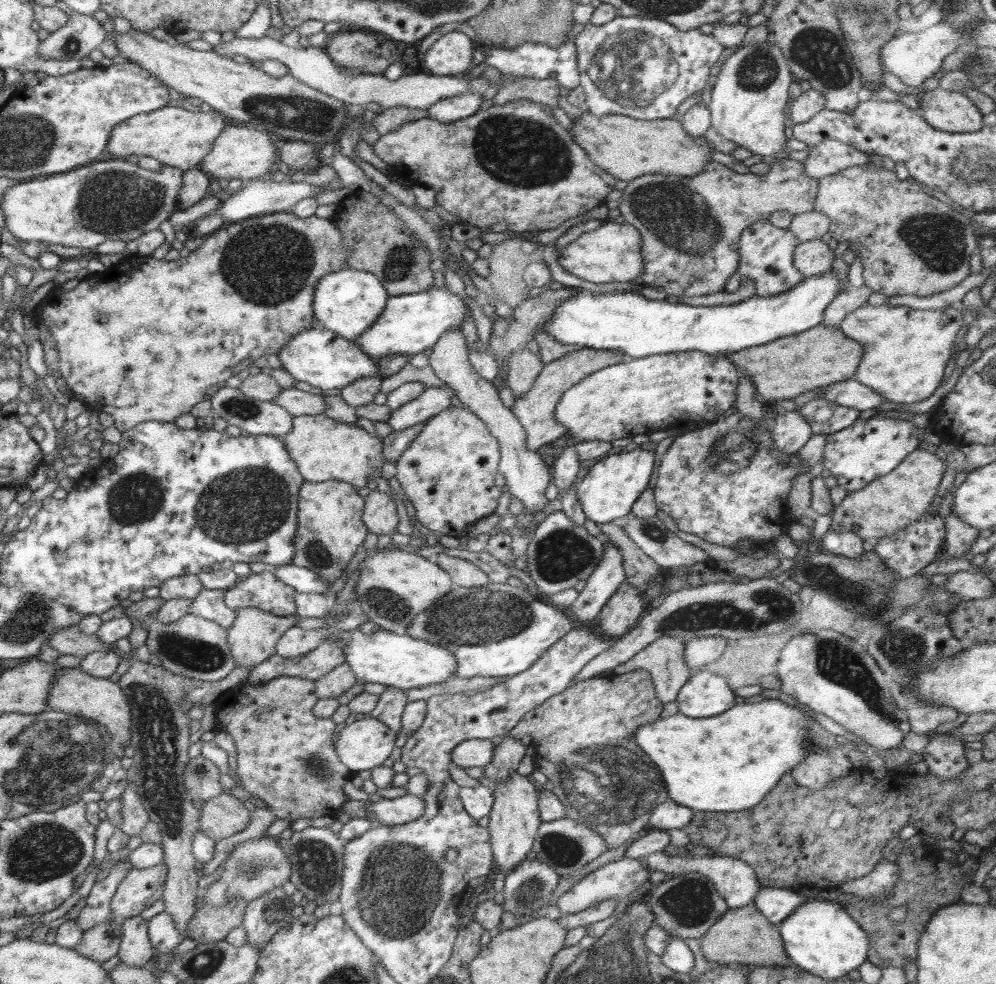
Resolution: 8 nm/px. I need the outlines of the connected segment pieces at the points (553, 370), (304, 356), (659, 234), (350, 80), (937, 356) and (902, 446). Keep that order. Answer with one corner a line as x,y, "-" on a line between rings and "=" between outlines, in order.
586,349
570,352
562,358
557,358
547,365
543,365
538,378
534,380
532,390
528,390
526,394
520,394
520,398
516,398
512,406
512,412
526,431
526,447
536,451
540,446
544,446
544,444
548,444
566,434
568,427
562,425
560,421
556,421
556,415
554,415
556,405
564,392
589,374
595,373
605,366
622,363
625,356
620,350
=
318,324
310,330
300,330
298,334
292,335
292,341
278,354
278,357
282,368
296,380
310,383
310,386
316,386
321,390
342,390
344,386
352,384
358,378
381,377
379,360
365,354
354,339
347,340
=
778,159
771,164
770,170
763,175
755,175
752,173
739,174
731,169
730,166
726,166
722,163
718,163
714,160
710,160
706,164
706,168
700,172
700,174
694,174
690,177
672,175
672,174
644,174
638,178
633,178
627,181
627,186
623,190
622,202
617,210
621,213
625,223
635,226
642,236
642,251
641,254
644,257
645,268
644,273
639,277
643,286
650,286
662,292
666,292
668,295
674,295
679,297
684,296
704,296
709,294
724,293
728,280
737,273
739,270
739,247
737,243
742,237
742,232
752,225
754,222
769,221
770,214
777,211
785,211
793,216
796,214
803,214
804,212
811,212
815,206
816,193
819,189
819,180
816,178
810,178
808,174
804,172
803,162
792,159
=
264,35
262,39
234,37
229,42
221,41
213,46
213,51
220,56
233,57
236,54
246,56
250,61
277,60
288,67
288,74
294,76
298,81
306,85
321,90
322,92
346,101
346,104
366,104
377,102
382,109
390,109
397,106
408,106
410,108
426,109
430,108
440,99
458,96
466,91
478,91
484,94
490,86
490,80
484,76
474,79
464,79
461,75
446,76
432,75
427,72
402,75
397,80
389,80
384,74
375,75
372,73
355,73
352,76
345,76
338,71
324,47
290,47
280,40
=
864,304
850,313
846,313
840,322
839,329
847,338
864,346
864,358
857,366
854,379
870,386
874,392
882,396
884,402
890,404
914,404
922,402
936,392
940,386
944,370
951,358
950,349
954,347
958,331
964,324
964,312
954,306
948,305
943,309
920,310
909,306
=
870,417
854,421
850,426
828,434
822,459
824,468
838,480
838,485
848,493
865,488
875,478
892,472
914,450
919,448
918,428
911,422
894,418

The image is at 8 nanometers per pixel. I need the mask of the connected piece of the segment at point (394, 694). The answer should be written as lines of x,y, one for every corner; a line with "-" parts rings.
389,687
379,696
379,702
371,711
372,718
386,724
394,733
404,733
401,724
403,711
410,699
400,689

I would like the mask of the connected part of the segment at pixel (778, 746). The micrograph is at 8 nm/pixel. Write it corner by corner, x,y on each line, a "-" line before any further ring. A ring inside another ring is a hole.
765,698
762,702
756,702
756,704
735,704
728,711
716,717
691,718
678,713
674,716
668,716
668,718
660,718
654,723
640,726
634,732
634,737
636,737
637,746
660,769
662,778
666,781
666,787
668,787
668,798
695,811
738,812
749,810
752,806
760,804
762,798
776,788
776,784
780,782
784,774
790,773
791,770
794,770
794,766
798,766
798,764
802,764
805,761
805,757
809,756
810,743
808,741
808,732
810,732
811,725
814,725
816,722
816,718
812,714
808,714
808,712
796,708
796,706
784,704
779,698

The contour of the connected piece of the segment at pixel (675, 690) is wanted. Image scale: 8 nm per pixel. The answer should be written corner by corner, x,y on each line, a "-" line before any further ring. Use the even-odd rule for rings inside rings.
662,634
658,640
652,641
646,648
639,650
630,660
623,662
616,668
613,668
613,674
619,675
636,669
647,670
651,674
655,696
659,702
664,705
668,702
675,702
682,686
688,682
688,678
694,673
684,661
685,643
676,636
666,636

